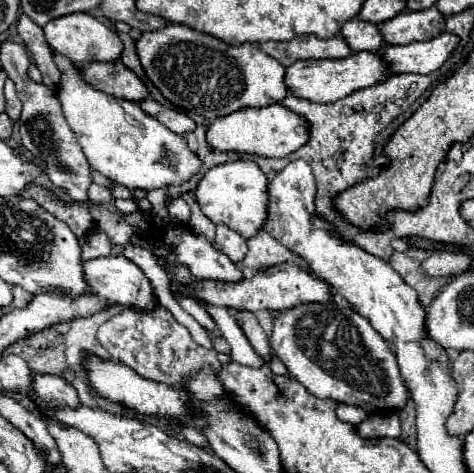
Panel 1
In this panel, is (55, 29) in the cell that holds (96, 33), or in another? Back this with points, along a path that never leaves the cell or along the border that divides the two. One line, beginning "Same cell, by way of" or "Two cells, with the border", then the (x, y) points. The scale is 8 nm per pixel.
Same cell, by way of (76, 35)

